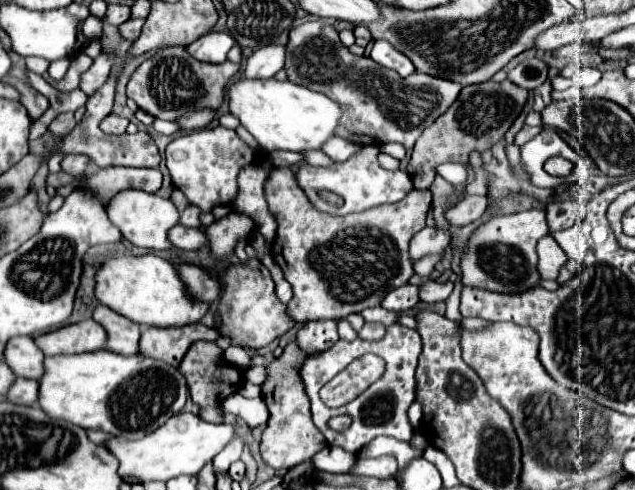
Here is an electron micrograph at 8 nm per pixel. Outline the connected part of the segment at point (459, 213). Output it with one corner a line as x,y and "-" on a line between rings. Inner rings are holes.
465,196
449,212
447,220
451,226
465,226
475,222
487,208
487,196

